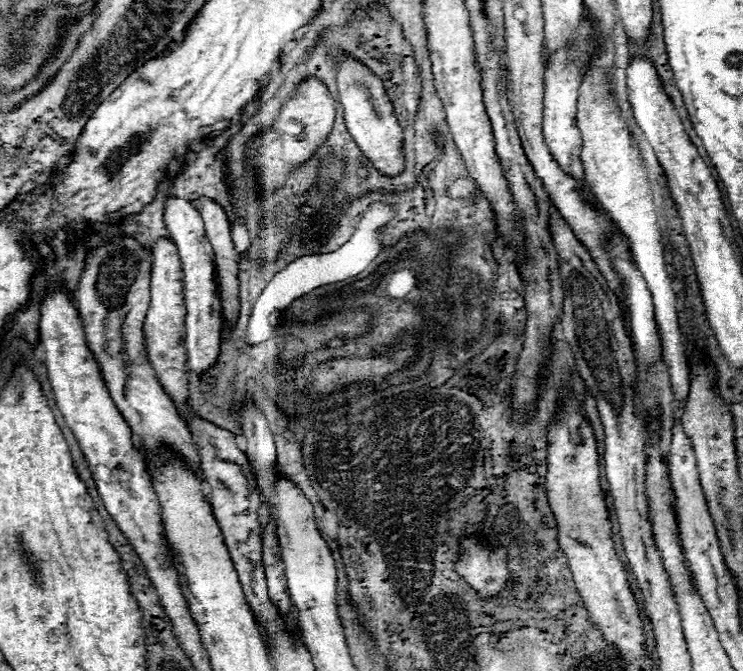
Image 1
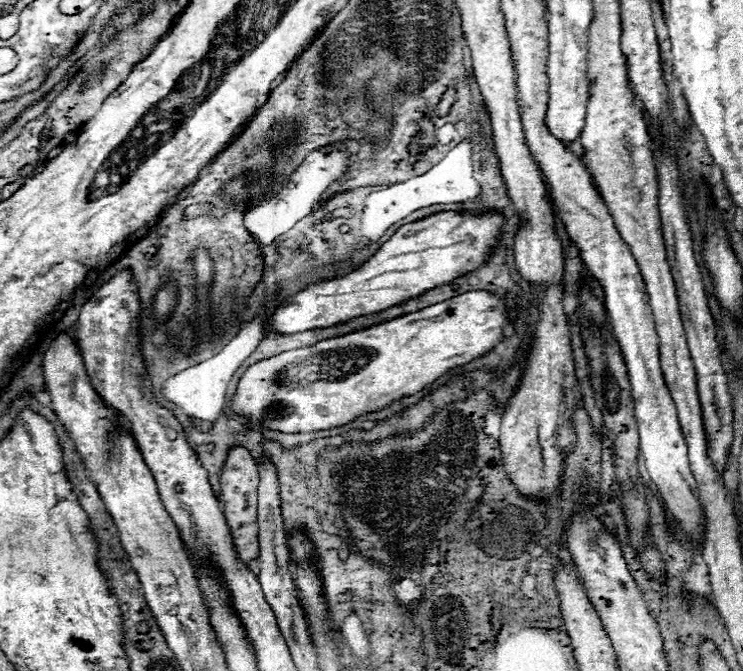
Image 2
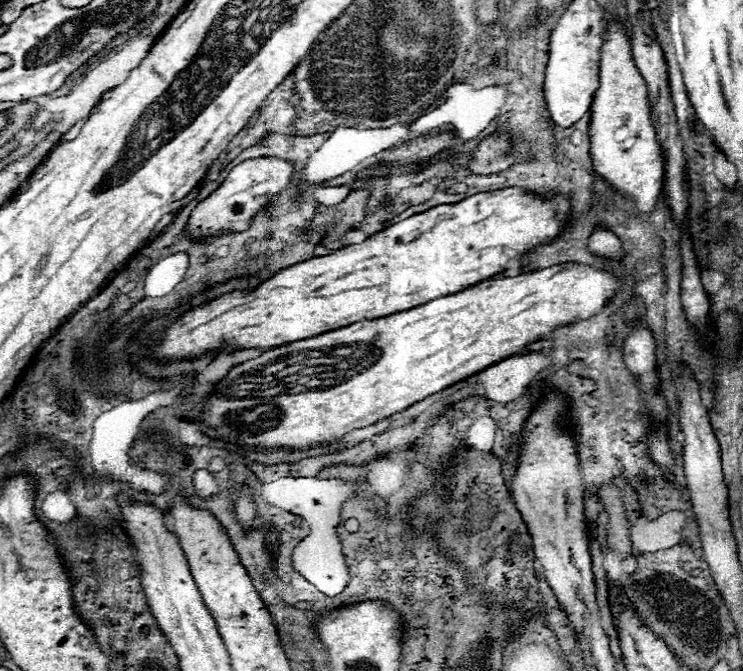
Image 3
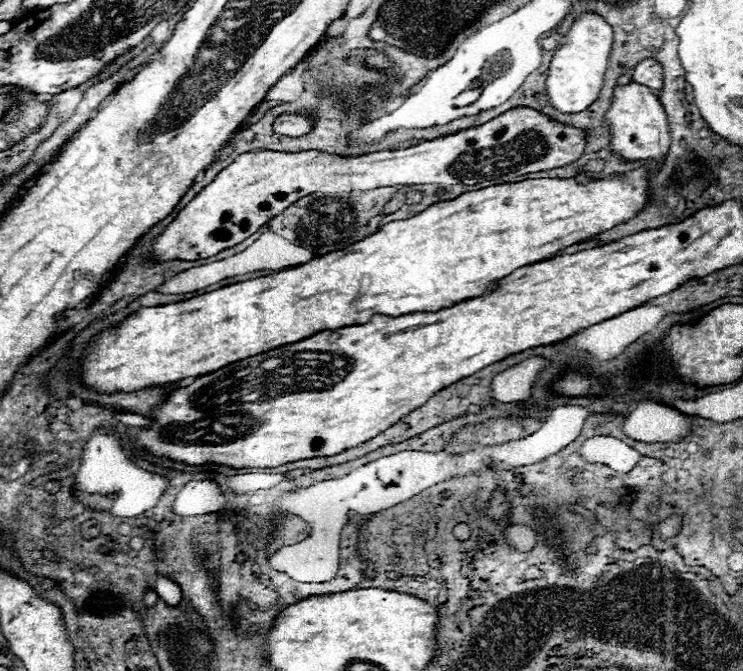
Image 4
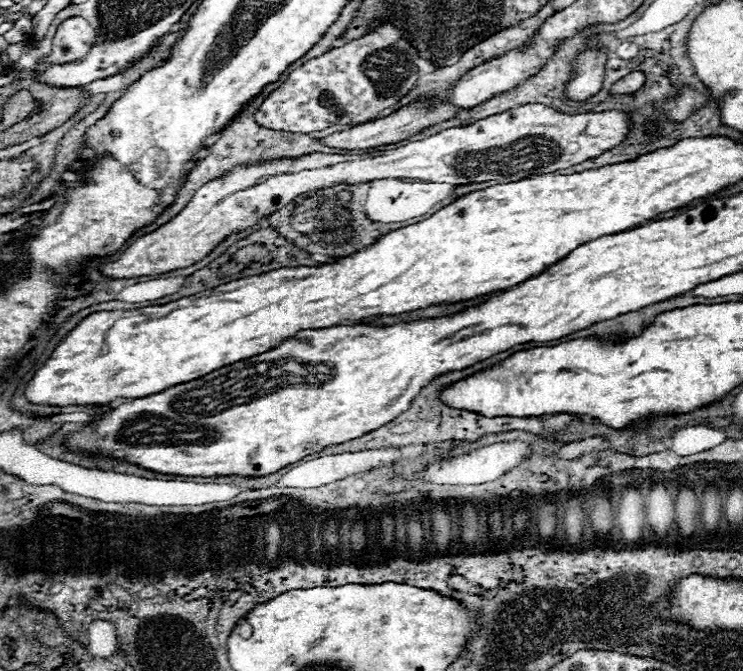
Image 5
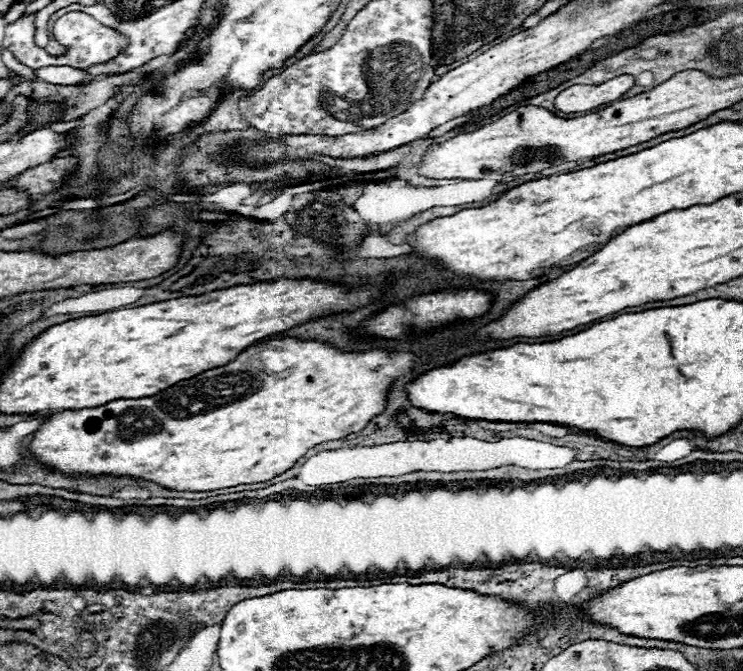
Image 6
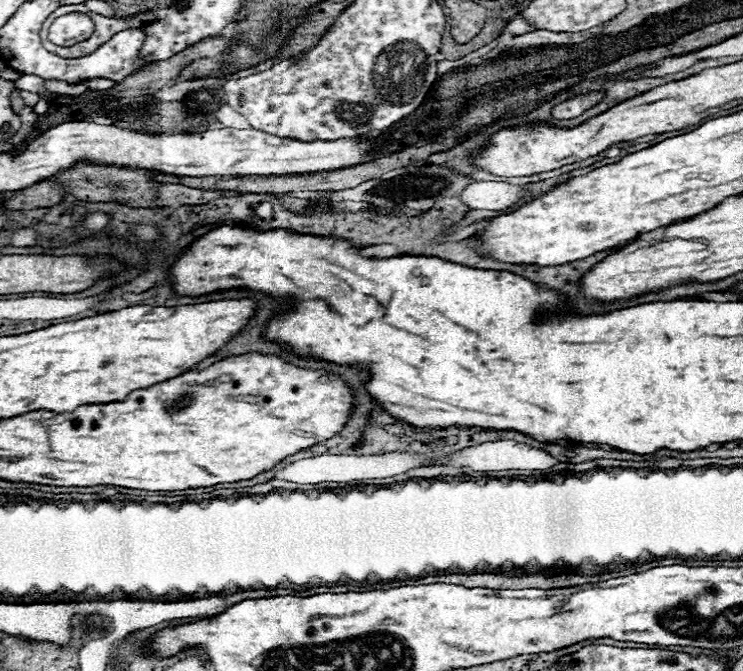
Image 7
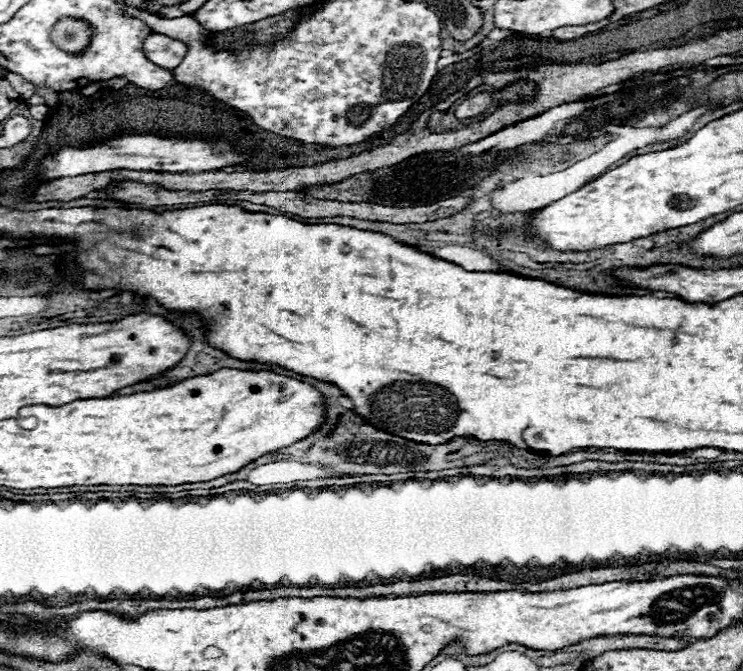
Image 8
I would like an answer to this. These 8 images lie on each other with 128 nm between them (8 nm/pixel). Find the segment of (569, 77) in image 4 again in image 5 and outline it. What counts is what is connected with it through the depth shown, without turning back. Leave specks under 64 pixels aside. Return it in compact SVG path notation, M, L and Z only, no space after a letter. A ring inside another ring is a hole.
M586 52L576 60L578 76L568 84L566 96L570 100L586 100L588 96L600 92L604 80L604 62L606 54Z

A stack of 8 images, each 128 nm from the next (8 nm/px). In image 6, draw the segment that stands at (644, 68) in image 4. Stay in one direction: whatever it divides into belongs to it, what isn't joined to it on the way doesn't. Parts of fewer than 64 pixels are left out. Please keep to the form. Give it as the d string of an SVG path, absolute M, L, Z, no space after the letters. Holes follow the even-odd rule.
M618 76L612 78L600 86L584 86L576 84L570 86L568 90L560 92L554 100L554 106L560 112L566 114L576 114L576 112L588 112L594 108L600 108L602 104L618 100L622 94L626 94L634 86L632 76Z

